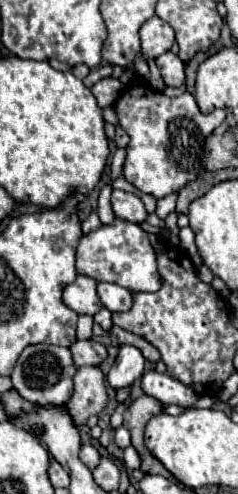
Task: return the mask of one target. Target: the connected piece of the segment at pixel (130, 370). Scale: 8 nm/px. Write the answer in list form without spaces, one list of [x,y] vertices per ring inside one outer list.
[[[124,345],[118,351],[118,357],[112,365],[112,369],[106,375],[106,381],[112,389],[124,389],[132,385],[136,379],[140,379],[144,373],[144,357],[136,347]]]

